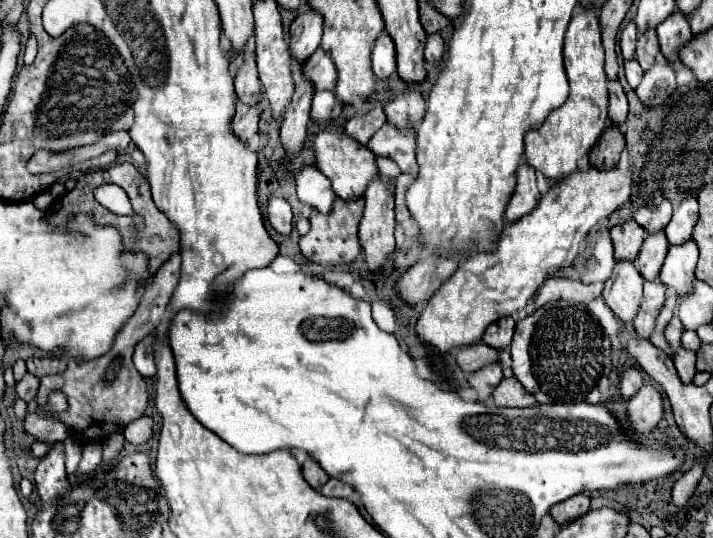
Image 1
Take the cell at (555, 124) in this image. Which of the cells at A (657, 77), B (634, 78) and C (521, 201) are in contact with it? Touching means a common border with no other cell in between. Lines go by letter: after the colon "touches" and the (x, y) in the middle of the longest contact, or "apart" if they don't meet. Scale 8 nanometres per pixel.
A: apart
B: apart
C: touches (529, 166)

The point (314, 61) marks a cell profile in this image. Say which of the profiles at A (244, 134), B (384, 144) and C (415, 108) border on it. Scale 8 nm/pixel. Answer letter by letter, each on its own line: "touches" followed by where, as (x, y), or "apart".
A: apart
B: apart
C: apart

